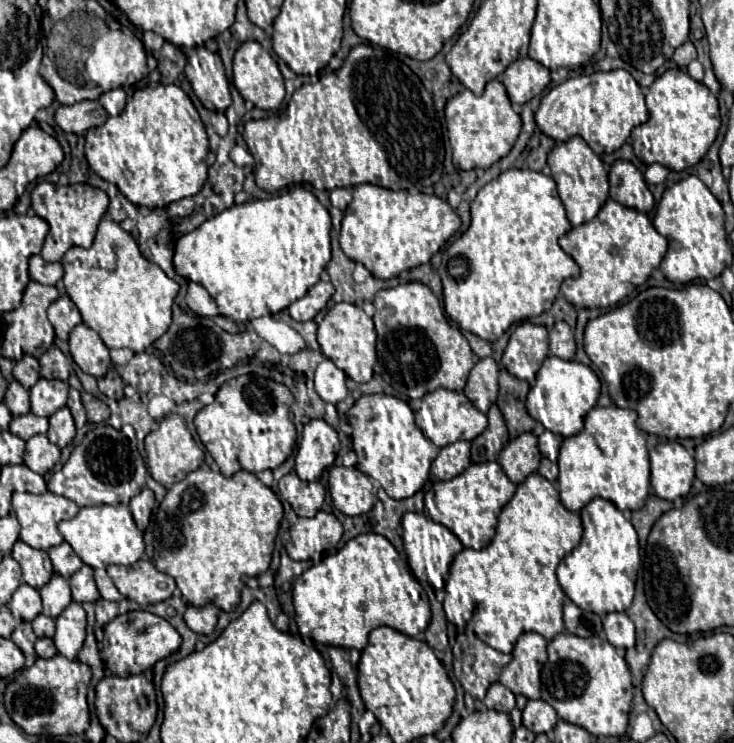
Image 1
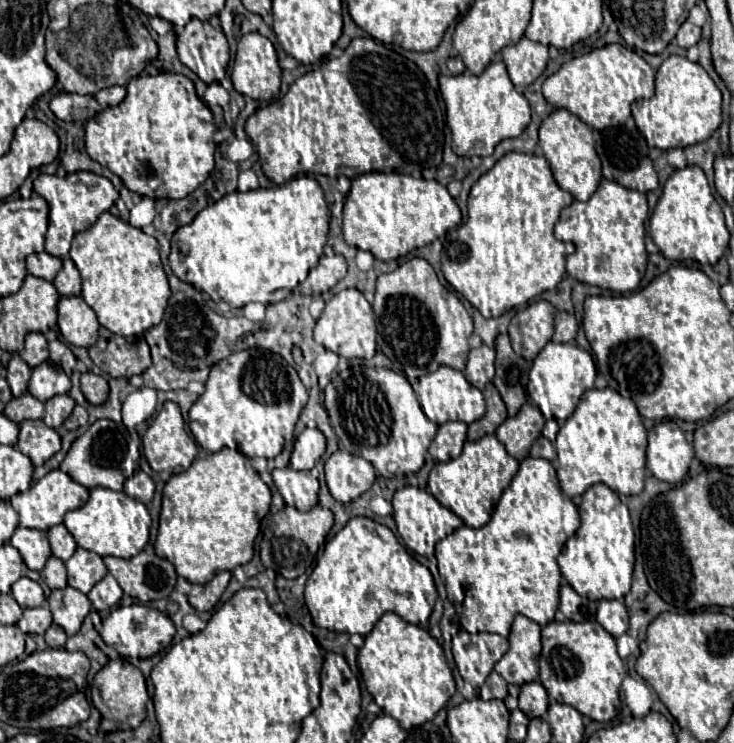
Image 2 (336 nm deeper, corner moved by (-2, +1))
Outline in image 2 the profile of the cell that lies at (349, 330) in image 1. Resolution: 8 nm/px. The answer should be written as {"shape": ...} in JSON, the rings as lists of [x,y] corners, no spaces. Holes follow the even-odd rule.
{"shape":[[[344,289],[336,293],[326,303],[322,317],[316,321],[314,339],[316,343],[324,345],[326,349],[334,351],[340,357],[372,359],[376,353],[376,317],[374,317],[372,305],[364,299],[364,295],[358,289]]]}

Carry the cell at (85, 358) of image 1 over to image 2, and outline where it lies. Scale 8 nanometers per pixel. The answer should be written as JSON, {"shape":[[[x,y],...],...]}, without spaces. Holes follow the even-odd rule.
{"shape":[[[62,297],[58,301],[58,327],[74,347],[92,347],[98,341],[98,317],[82,297]]]}

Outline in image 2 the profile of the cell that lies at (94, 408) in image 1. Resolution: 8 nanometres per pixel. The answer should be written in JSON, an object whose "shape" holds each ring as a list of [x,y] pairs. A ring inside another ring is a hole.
{"shape":[[[84,373],[82,375],[82,393],[86,397],[88,403],[92,405],[102,405],[108,401],[108,381],[100,375],[94,375],[94,373]]]}

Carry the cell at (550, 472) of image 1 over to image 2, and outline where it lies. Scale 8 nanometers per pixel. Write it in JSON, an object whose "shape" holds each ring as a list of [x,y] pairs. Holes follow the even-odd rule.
{"shape":[[[538,437],[538,439],[536,439],[536,443],[534,443],[532,449],[530,449],[530,455],[532,455],[532,457],[542,457],[542,459],[548,459],[548,461],[556,459],[554,445],[552,445],[546,437]]]}

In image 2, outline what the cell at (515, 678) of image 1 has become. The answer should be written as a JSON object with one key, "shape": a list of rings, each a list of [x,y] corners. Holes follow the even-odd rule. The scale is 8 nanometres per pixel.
{"shape":[[[518,615],[510,631],[510,649],[496,663],[494,671],[500,673],[508,683],[524,685],[538,677],[538,655],[540,655],[540,625],[524,615]]]}

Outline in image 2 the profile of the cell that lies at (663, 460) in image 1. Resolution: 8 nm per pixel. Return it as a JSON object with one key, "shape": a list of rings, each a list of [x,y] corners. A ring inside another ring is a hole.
{"shape":[[[674,421],[656,423],[648,431],[646,467],[656,479],[674,485],[680,483],[686,477],[692,459],[694,449]]]}

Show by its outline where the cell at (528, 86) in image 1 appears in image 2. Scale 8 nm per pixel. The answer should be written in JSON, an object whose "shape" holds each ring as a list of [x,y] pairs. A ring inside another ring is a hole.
{"shape":[[[522,37],[516,45],[504,47],[500,55],[514,87],[520,91],[534,83],[544,73],[548,63],[548,47],[542,47],[540,43],[534,43],[526,37]]]}

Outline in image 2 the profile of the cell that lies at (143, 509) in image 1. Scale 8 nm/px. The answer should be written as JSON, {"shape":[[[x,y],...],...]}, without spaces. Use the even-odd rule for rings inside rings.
{"shape":[[[136,471],[126,483],[124,483],[124,493],[130,495],[132,499],[138,499],[140,503],[150,503],[154,495],[154,481],[144,473]]]}

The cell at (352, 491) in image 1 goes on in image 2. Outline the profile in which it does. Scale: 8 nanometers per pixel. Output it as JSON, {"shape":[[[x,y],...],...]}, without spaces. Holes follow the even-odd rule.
{"shape":[[[336,451],[326,461],[326,483],[332,497],[344,505],[366,493],[376,481],[374,467],[348,451]]]}

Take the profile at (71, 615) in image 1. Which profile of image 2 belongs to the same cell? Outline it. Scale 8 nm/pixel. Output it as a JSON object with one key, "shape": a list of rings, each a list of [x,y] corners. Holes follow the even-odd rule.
{"shape":[[[64,587],[62,591],[52,591],[48,597],[48,605],[54,617],[54,623],[60,625],[68,637],[74,637],[84,617],[90,613],[90,601],[84,593],[74,587]]]}

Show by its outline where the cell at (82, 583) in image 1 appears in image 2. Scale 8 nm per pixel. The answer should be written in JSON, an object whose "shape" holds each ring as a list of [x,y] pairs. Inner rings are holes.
{"shape":[[[80,547],[66,561],[66,569],[68,569],[68,585],[82,593],[88,593],[108,573],[100,555],[94,555],[92,551]]]}

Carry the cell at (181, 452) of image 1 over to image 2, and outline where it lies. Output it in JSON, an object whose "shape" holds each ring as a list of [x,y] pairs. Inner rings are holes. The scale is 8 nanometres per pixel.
{"shape":[[[172,401],[164,403],[162,411],[158,413],[158,417],[152,421],[146,435],[142,437],[142,445],[144,445],[144,455],[150,463],[150,467],[158,473],[170,473],[170,475],[182,473],[192,465],[192,461],[198,455],[196,441],[184,429],[184,419],[180,415],[180,407]]]}

